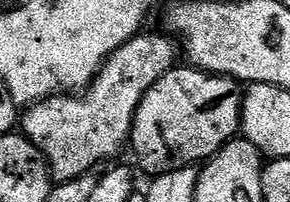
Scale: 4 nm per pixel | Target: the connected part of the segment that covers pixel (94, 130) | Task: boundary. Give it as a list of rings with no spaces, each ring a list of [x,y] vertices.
[[[148,33],[134,37],[107,57],[81,95],[47,97],[21,114],[21,132],[42,152],[55,182],[85,177],[91,172],[89,169],[96,168],[101,161],[112,160],[122,148],[127,148],[139,103],[153,85],[176,65],[175,42],[169,36],[157,37]]]

